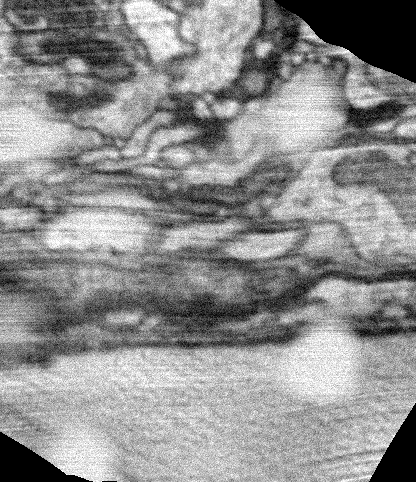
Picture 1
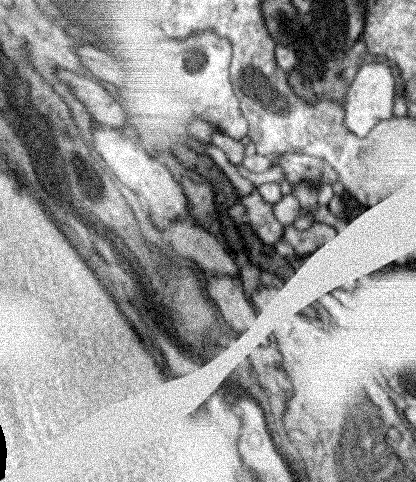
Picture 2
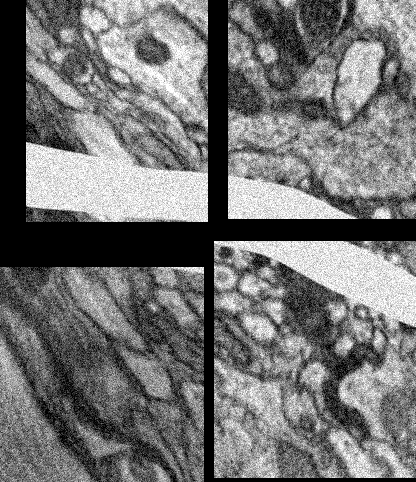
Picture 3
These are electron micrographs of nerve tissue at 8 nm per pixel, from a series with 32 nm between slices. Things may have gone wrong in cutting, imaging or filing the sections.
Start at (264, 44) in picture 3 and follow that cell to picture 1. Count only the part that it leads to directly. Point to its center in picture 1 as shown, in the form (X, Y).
(76, 64)

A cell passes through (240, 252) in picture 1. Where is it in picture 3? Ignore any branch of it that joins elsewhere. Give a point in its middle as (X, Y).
(151, 374)

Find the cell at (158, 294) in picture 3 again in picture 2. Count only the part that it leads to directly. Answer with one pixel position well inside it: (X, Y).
(262, 215)

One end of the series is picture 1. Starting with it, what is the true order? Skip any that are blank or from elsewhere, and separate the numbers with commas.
1, 2, 3

